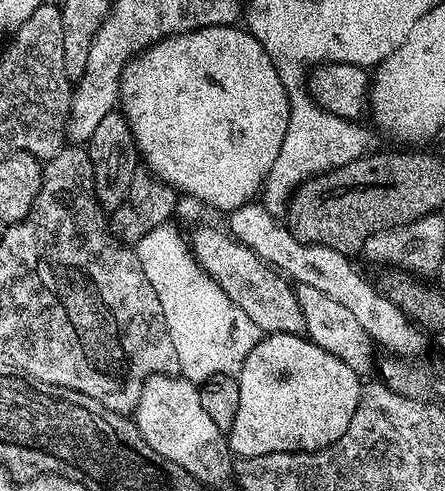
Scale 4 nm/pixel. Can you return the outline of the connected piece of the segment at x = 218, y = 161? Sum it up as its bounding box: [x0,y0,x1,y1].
[118,26,288,214]

